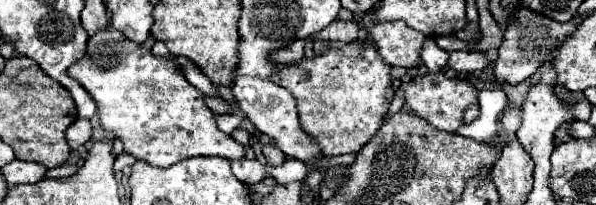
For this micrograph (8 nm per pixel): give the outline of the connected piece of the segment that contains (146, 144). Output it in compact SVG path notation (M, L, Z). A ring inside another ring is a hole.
M114 27L98 31L88 41L88 55L68 69L96 101L104 131L120 137L124 149L138 161L154 167L170 167L182 159L216 155L244 159L244 147L216 125L212 111L204 105L204 93L190 87L174 63L156 59L150 49L126 41Z

